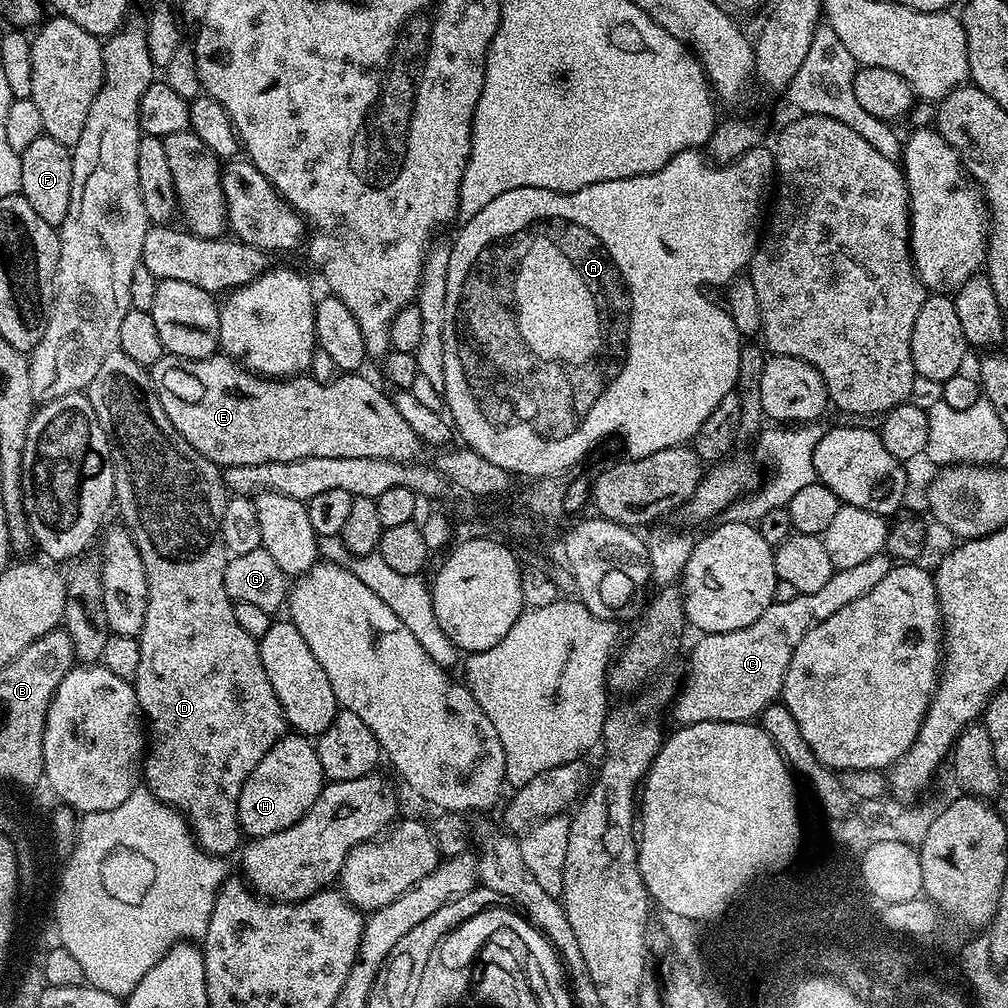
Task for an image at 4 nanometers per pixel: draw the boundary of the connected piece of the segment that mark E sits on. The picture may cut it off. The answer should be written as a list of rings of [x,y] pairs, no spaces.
[[[165,354],[158,363],[152,365],[150,375],[154,390],[158,394],[158,402],[162,402],[162,410],[166,410],[166,418],[170,418],[174,430],[178,430],[178,434],[182,434],[182,438],[186,438],[186,442],[190,442],[190,446],[194,446],[194,450],[198,450],[198,454],[202,454],[210,462],[219,464],[221,469],[234,466],[258,466],[268,462],[298,462],[302,458],[386,458],[407,464],[415,461],[419,457],[416,455],[422,451],[422,445],[416,439],[414,430],[410,430],[410,422],[406,422],[406,418],[402,418],[402,414],[398,414],[393,397],[387,396],[382,389],[371,384],[366,377],[360,376],[364,374],[340,374],[337,380],[332,380],[329,384],[319,384],[318,381],[311,380],[311,375],[308,374],[287,378],[265,378],[257,373],[249,372],[243,364],[223,354],[197,360],[187,360],[181,356]]]

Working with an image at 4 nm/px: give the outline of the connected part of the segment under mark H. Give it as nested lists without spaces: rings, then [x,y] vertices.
[[[303,734],[281,736],[279,742],[262,758],[262,762],[258,762],[258,766],[254,766],[254,770],[242,786],[242,794],[238,798],[238,814],[236,815],[240,819],[241,833],[245,837],[255,838],[274,834],[278,830],[286,830],[290,826],[294,826],[312,809],[314,802],[320,799],[320,791],[325,786],[326,777],[322,770],[322,762],[318,762],[315,743]]]

